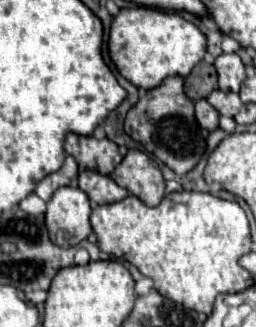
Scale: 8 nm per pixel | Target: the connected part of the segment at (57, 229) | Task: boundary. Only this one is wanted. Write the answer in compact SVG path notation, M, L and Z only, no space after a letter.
M64 186L54 192L46 210L46 228L50 240L60 248L80 244L92 232L90 200L80 188Z

